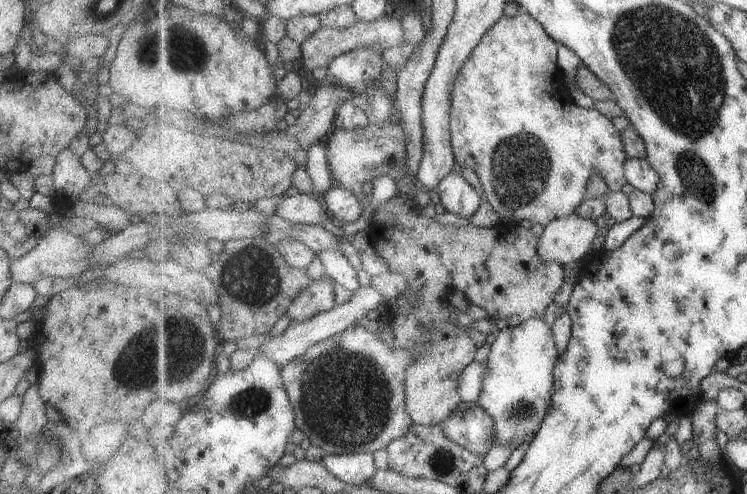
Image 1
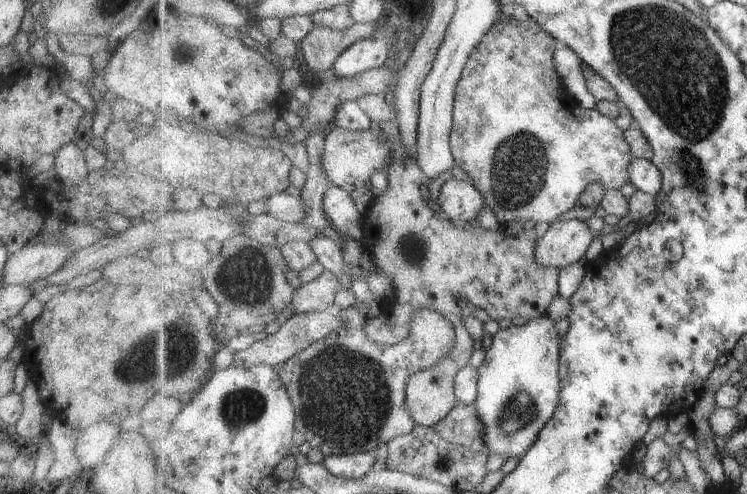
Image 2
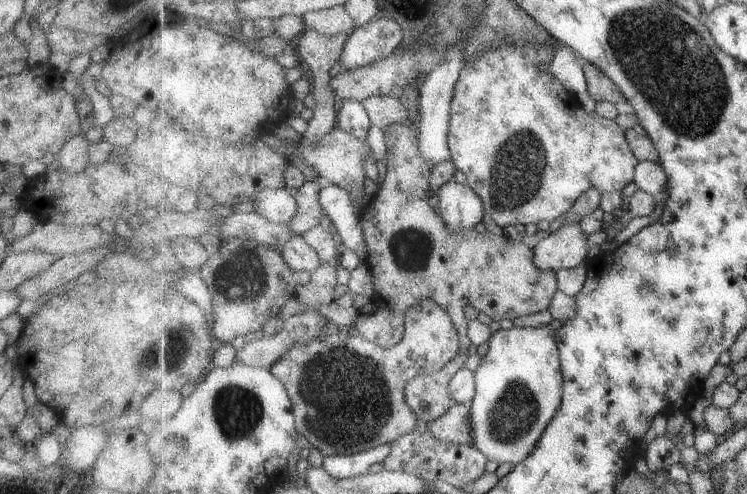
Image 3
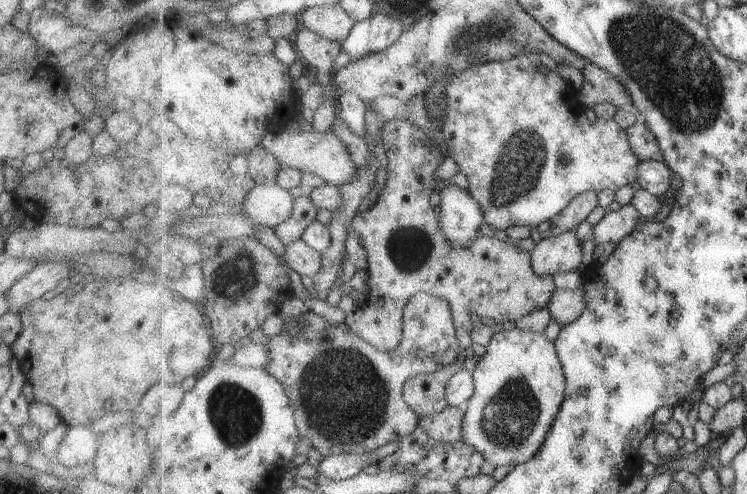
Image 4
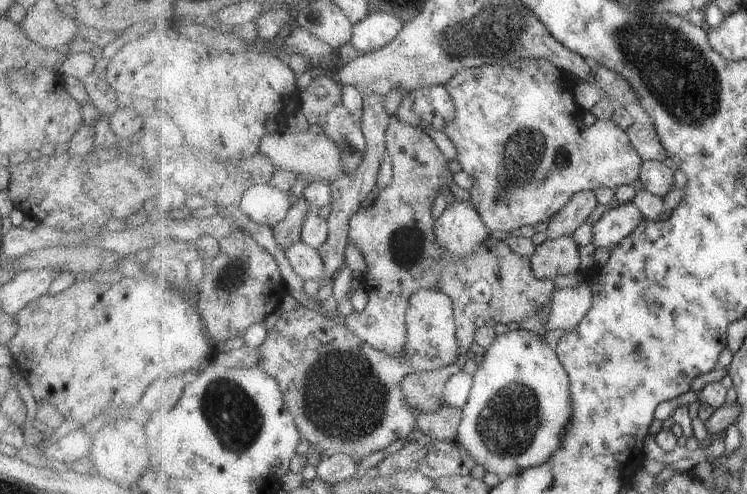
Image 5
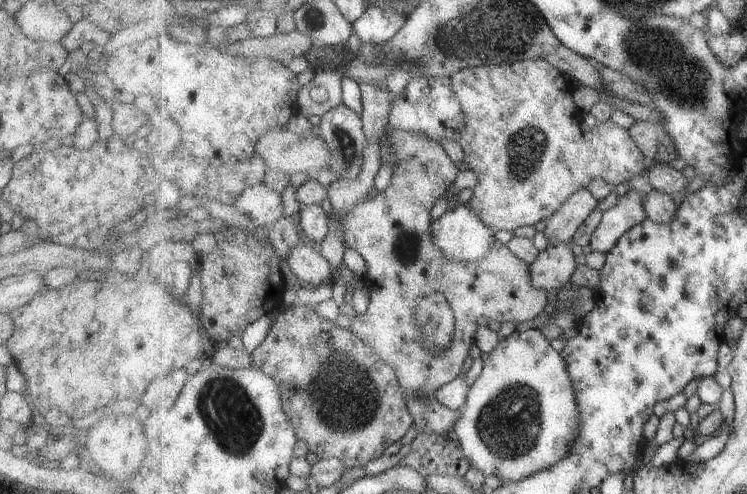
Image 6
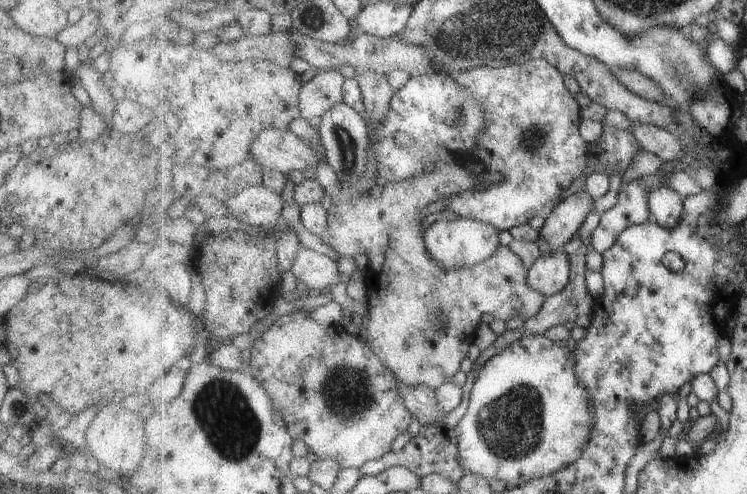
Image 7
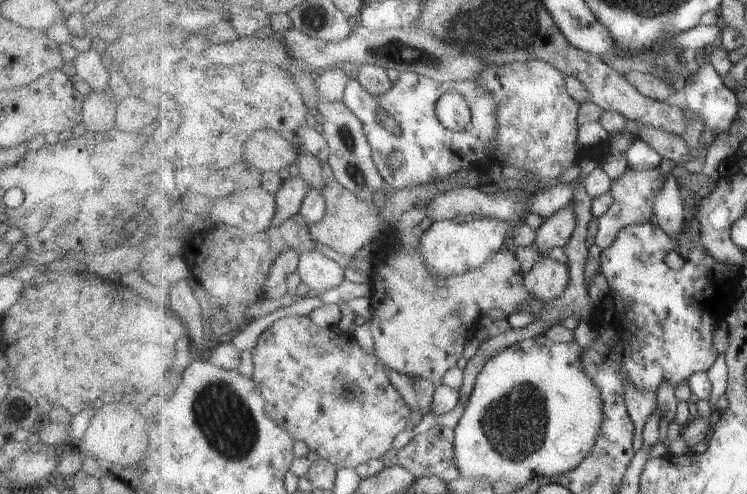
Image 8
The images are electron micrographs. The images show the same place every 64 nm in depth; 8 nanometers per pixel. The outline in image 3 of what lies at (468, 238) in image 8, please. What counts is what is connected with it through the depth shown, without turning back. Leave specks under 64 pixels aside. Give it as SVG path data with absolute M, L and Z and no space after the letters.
M454 179L445 183L436 193L434 202L440 216L451 226L451 230L463 232L483 222L486 216L483 198L471 188Z

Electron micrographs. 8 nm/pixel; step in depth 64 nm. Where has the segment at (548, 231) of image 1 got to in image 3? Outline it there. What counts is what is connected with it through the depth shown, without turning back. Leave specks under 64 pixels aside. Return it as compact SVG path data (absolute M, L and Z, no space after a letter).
M579 222L562 225L535 246L535 266L553 271L577 268L589 252L588 236Z

